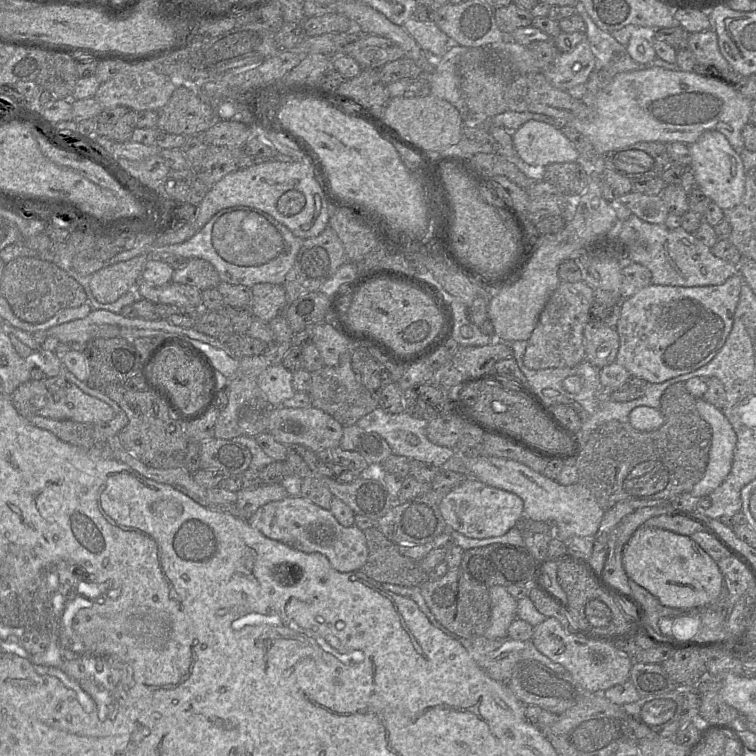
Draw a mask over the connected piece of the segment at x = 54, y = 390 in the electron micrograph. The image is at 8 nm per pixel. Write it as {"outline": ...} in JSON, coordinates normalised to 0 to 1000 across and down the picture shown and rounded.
{"outline":[[[83,497],[40,501],[26,508],[13,525],[19,538],[30,552],[52,549],[74,556],[95,556],[114,561],[146,557],[152,544],[136,530],[119,524]]]}

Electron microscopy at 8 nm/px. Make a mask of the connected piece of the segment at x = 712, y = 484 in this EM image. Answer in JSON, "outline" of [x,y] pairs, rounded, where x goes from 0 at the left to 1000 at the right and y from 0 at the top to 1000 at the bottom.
{"outline":[[[930,526],[921,528],[921,538],[942,567],[942,585],[938,591],[938,612],[934,626],[913,651],[919,657],[926,659],[938,656],[967,624],[975,575],[954,541]]]}

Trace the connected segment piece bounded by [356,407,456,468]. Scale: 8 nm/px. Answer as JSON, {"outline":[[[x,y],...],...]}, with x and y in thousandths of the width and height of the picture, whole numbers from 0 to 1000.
{"outline":[[[499,538],[471,558],[471,562],[483,570],[503,575],[513,586],[521,602],[534,603],[542,608],[554,608],[585,619],[602,602],[603,595],[571,586],[563,577],[565,561],[566,556],[549,553],[538,545],[520,548],[503,538]]]}

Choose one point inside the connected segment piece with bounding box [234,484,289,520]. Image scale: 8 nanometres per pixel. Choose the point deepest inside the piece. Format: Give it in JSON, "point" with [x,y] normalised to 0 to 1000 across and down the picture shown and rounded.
{"point":[328,663]}

